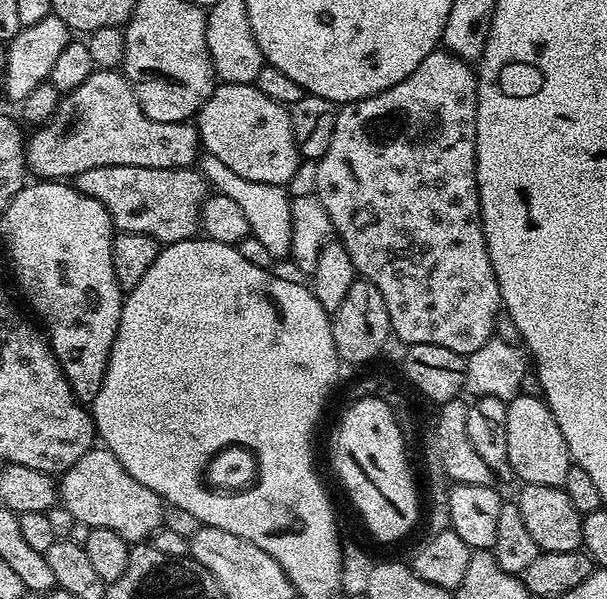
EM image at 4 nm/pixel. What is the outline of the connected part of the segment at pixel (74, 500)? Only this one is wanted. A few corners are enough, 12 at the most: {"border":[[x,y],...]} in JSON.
{"border":[[92,447],[57,499],[76,524],[128,545],[163,527],[163,500]]}

